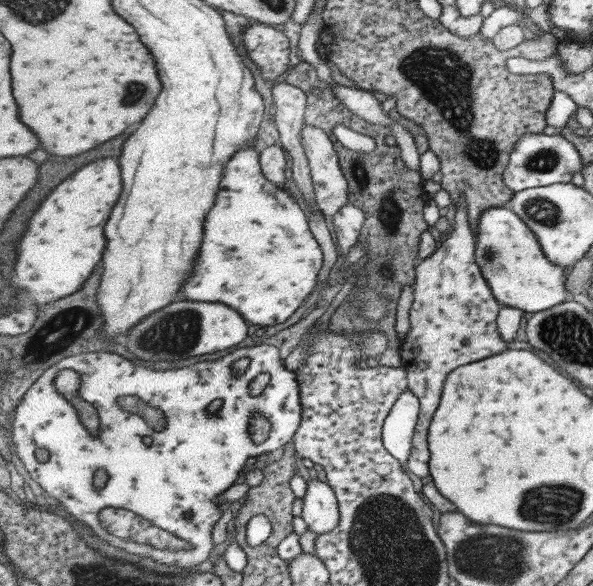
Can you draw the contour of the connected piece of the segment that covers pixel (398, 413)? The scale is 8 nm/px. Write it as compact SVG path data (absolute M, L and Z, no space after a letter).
M408 389L385 419L383 437L386 449L406 467L413 448L420 412L420 399Z

